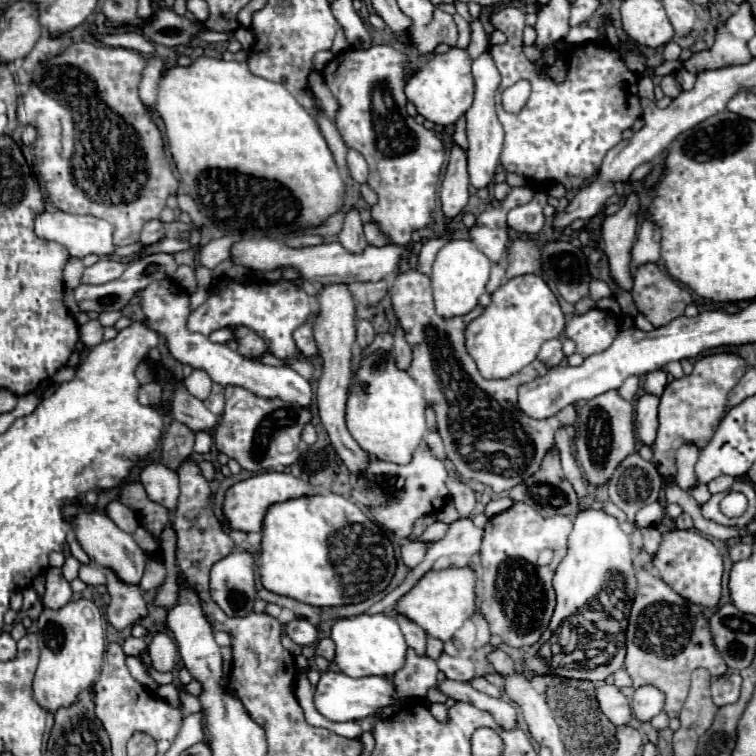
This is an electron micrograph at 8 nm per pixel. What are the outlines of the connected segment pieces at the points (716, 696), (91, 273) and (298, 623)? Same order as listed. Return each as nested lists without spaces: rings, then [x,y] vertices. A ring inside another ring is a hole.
[[[730,672],[724,674],[720,678],[712,680],[712,700],[716,706],[726,706],[726,704],[734,704],[740,696],[740,674],[738,672]]]
[[[102,258],[94,266],[90,266],[90,268],[84,270],[82,284],[106,284],[110,280],[116,280],[118,276],[122,276],[122,272],[128,268],[128,264],[130,262]]]
[[[290,620],[286,624],[286,632],[288,636],[298,644],[298,646],[310,646],[316,642],[318,638],[318,630],[314,628],[314,624],[310,620]]]

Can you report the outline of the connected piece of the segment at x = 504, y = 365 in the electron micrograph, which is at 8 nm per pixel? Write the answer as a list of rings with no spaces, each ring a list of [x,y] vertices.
[[[536,274],[516,276],[504,282],[492,294],[492,304],[484,314],[468,324],[466,350],[484,378],[508,378],[528,366],[546,340],[558,338],[564,332],[564,324],[560,304],[544,278]]]

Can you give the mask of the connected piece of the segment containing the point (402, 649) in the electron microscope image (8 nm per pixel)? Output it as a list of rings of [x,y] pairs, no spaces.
[[[360,614],[354,618],[340,618],[334,622],[330,636],[336,642],[334,662],[348,676],[392,678],[406,662],[408,644],[400,632],[396,618],[388,614]]]

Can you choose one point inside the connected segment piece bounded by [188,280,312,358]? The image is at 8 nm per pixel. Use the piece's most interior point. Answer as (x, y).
(273, 311)

